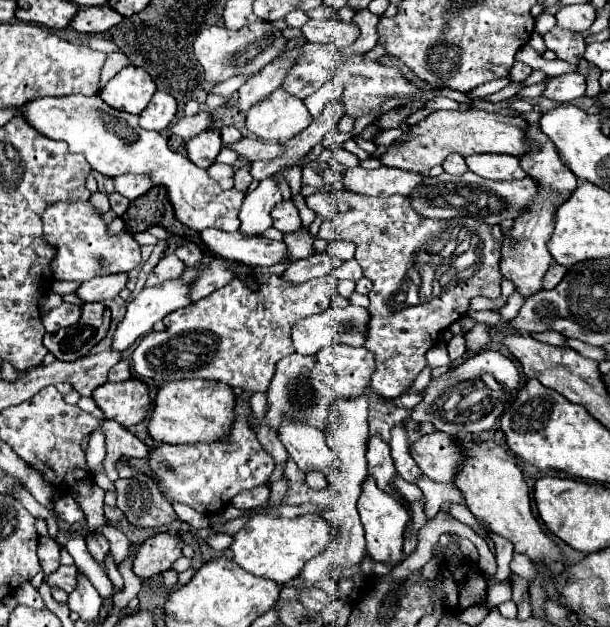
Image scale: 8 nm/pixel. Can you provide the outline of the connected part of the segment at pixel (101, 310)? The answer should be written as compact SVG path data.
M92 302L82 304L82 316L78 326L68 326L58 332L44 334L44 346L56 360L74 362L86 356L92 346L96 346L106 334L110 326L110 310L104 304Z

